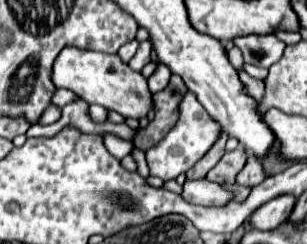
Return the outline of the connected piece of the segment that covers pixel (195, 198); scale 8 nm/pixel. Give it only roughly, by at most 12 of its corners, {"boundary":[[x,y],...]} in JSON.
{"boundary":[[200,178],[184,182],[190,204],[220,206],[232,198],[222,186]]}

